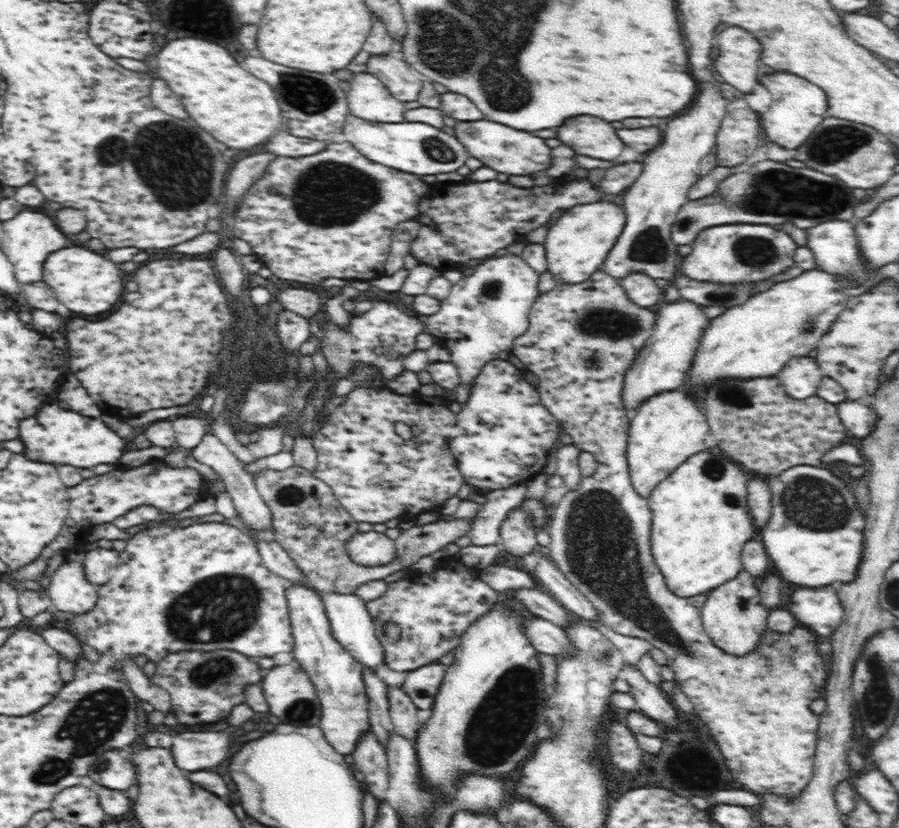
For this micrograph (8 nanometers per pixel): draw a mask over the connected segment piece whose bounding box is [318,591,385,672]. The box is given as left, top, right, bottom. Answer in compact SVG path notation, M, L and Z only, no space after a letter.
M318 591L318 593L324 602L324 609L326 609L326 616L334 638L354 660L357 660L363 667L376 672L376 668L385 663L384 649L376 636L375 624L370 613L368 613L364 600L354 593L340 594L322 591Z

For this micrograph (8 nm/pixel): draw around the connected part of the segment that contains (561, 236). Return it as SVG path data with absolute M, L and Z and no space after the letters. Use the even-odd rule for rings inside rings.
M599 199L590 204L576 205L566 211L549 226L544 240L547 271L557 280L559 285L571 286L583 283L600 270L600 266L609 249L620 236L625 225L622 206Z

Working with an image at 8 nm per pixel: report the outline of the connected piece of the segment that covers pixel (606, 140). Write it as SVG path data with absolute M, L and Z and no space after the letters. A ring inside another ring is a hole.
M580 116L580 120L558 128L558 140L578 154L598 160L616 160L624 150L616 130L608 122L592 116Z

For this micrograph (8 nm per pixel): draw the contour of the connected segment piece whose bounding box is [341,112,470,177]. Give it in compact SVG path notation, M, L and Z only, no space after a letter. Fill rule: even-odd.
M349 112L342 127L341 137L348 140L366 158L420 177L425 174L454 172L460 166L464 166L466 158L470 156L466 152L466 148L456 138L452 138L450 134L446 134L446 132L438 130L435 126L423 122L373 123L361 120ZM438 142L442 146L438 146ZM436 148L448 148L452 152L452 160L434 158L434 154L442 154Z

